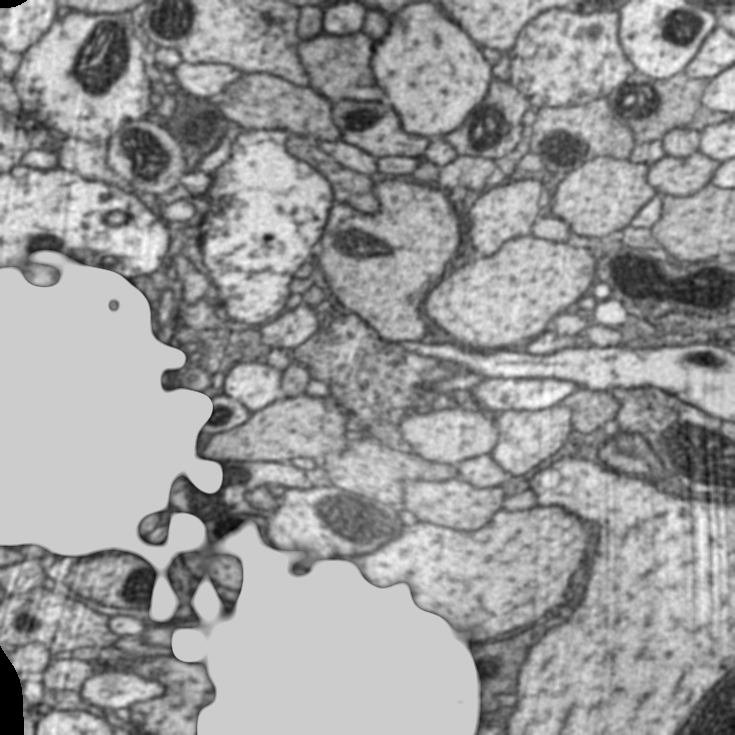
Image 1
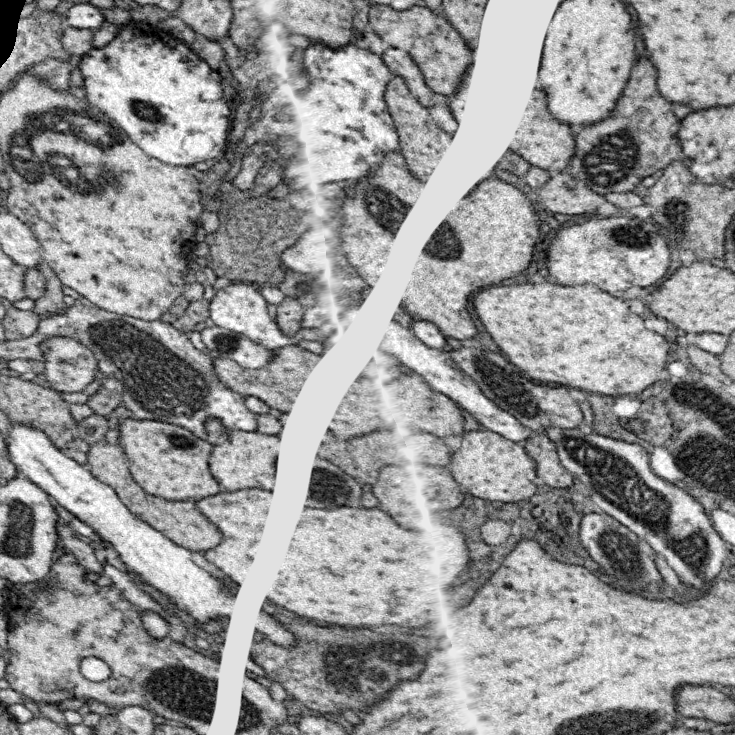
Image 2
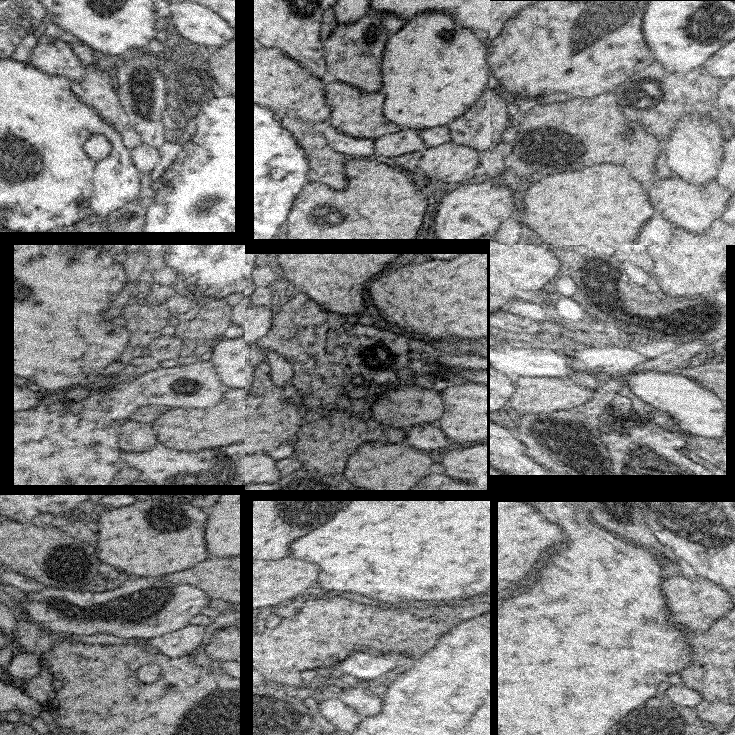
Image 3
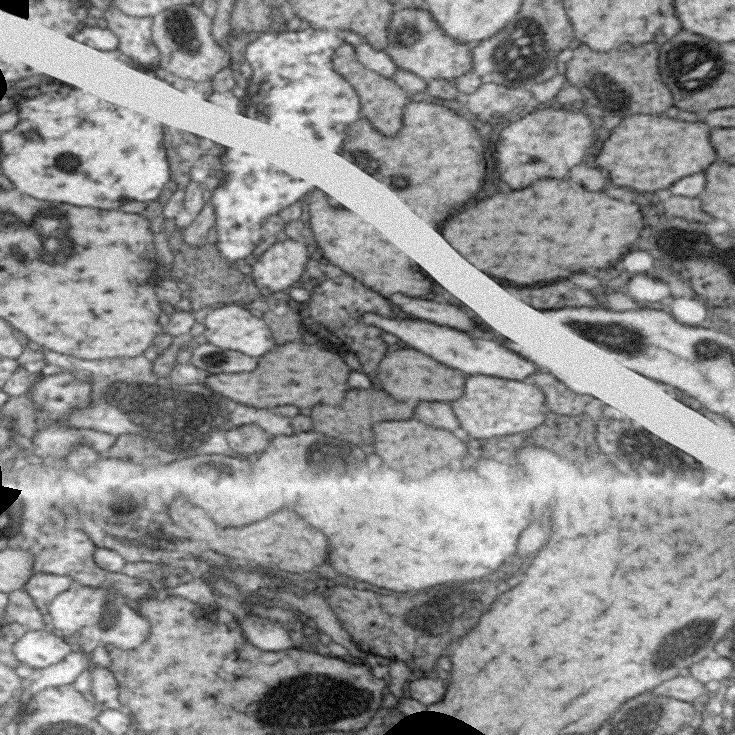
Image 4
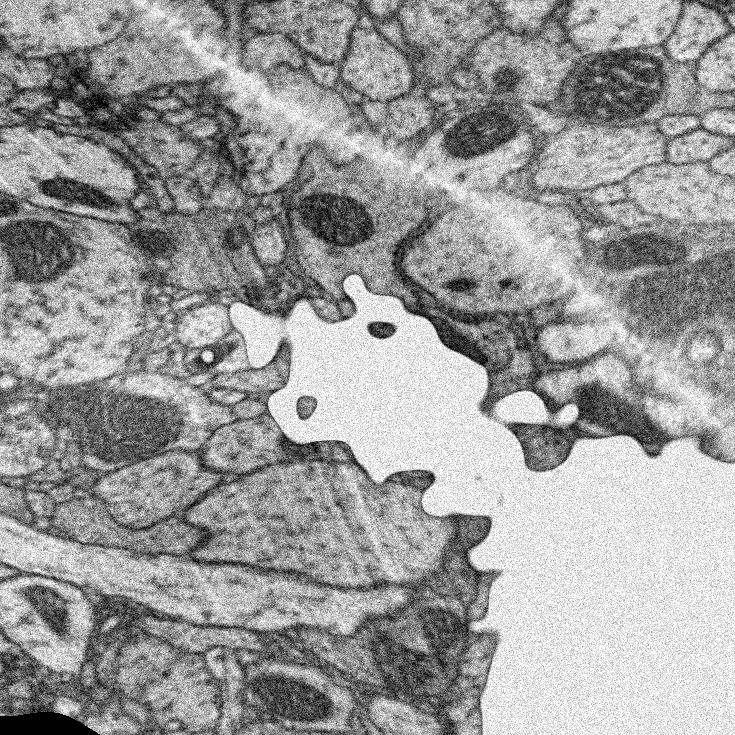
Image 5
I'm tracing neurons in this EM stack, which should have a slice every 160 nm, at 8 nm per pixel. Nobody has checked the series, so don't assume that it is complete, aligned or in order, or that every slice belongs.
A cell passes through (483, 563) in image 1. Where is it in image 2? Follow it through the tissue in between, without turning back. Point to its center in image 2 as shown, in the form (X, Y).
(348, 567)

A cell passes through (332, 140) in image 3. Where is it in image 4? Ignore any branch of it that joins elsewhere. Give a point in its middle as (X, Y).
(378, 61)

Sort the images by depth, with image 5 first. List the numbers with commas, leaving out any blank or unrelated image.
5, 2, 4, 1, 3

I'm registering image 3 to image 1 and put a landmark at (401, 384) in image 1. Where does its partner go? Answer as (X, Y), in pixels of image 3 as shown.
(358, 356)

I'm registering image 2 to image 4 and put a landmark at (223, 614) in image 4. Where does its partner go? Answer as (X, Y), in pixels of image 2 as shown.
(116, 577)

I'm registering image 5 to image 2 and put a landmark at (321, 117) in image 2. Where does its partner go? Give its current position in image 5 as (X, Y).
(237, 147)

